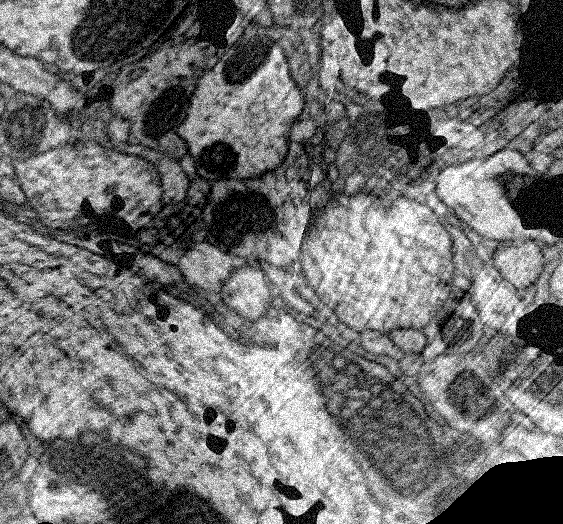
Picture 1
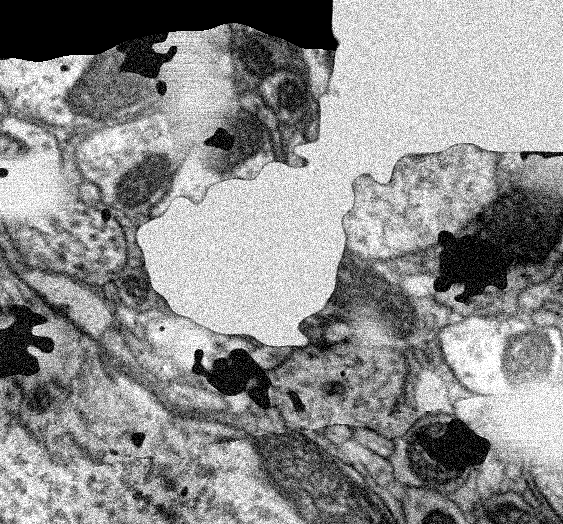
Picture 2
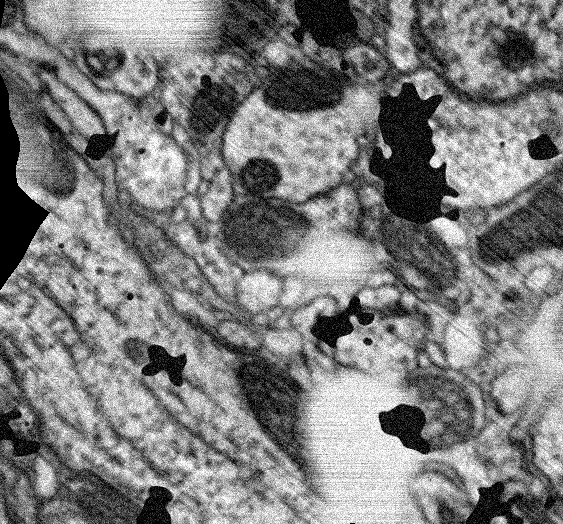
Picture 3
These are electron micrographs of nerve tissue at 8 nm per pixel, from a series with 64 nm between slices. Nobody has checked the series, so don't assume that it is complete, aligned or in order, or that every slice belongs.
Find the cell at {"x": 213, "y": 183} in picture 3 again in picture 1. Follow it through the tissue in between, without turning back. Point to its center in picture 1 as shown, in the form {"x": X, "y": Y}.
{"x": 199, "y": 192}

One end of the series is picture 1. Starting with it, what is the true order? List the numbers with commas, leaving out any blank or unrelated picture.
1, 2, 3

